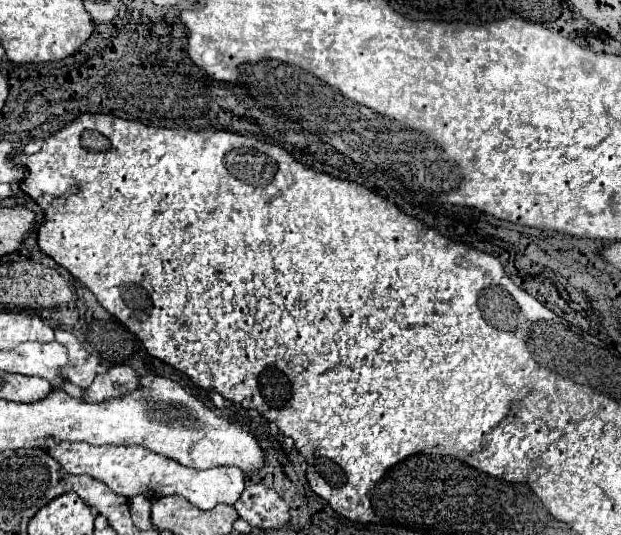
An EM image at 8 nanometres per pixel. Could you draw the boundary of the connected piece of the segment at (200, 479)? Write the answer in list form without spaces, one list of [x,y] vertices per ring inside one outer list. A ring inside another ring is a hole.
[[[46,439],[46,451],[60,463],[60,467],[70,473],[70,475],[88,475],[88,477],[94,477],[94,479],[100,479],[104,481],[114,493],[118,495],[124,495],[124,497],[134,497],[134,495],[144,495],[144,497],[164,497],[164,495],[182,495],[186,497],[192,505],[196,505],[198,509],[212,509],[220,503],[236,503],[238,497],[242,495],[244,491],[244,475],[242,471],[238,471],[238,467],[210,467],[210,469],[190,469],[190,467],[184,467],[180,465],[178,461],[172,461],[168,457],[162,457],[146,447],[140,447],[140,445],[100,445],[100,447],[94,447],[90,443],[70,443],[70,441],[64,441],[64,443],[58,443],[56,439]]]

